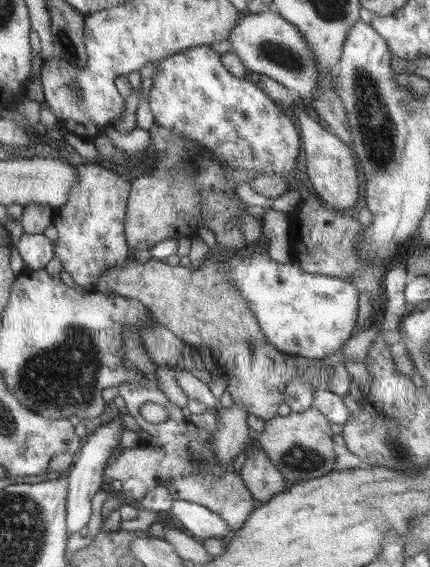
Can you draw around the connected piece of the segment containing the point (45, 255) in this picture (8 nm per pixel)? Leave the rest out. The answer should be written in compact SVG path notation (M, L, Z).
M24 233L17 242L20 256L25 262L25 268L40 270L54 258L55 244L42 234Z

